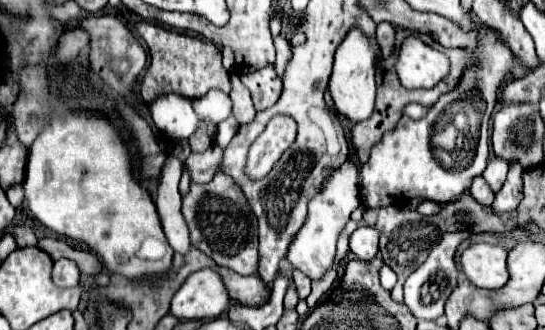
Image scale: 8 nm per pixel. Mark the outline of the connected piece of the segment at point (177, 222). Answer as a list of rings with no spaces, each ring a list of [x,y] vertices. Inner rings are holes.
[[[168,157],[168,165],[160,177],[156,189],[156,207],[160,213],[160,221],[164,225],[164,233],[174,252],[185,254],[191,247],[189,230],[186,221],[180,213],[180,193],[178,183],[182,175],[182,161],[176,157]]]

